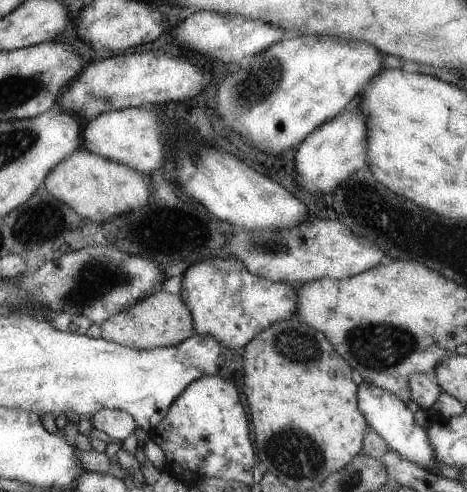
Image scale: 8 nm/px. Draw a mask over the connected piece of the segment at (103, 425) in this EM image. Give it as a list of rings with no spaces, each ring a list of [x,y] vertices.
[[[100,408],[89,417],[93,428],[119,441],[127,438],[137,428],[135,419],[124,410]]]

